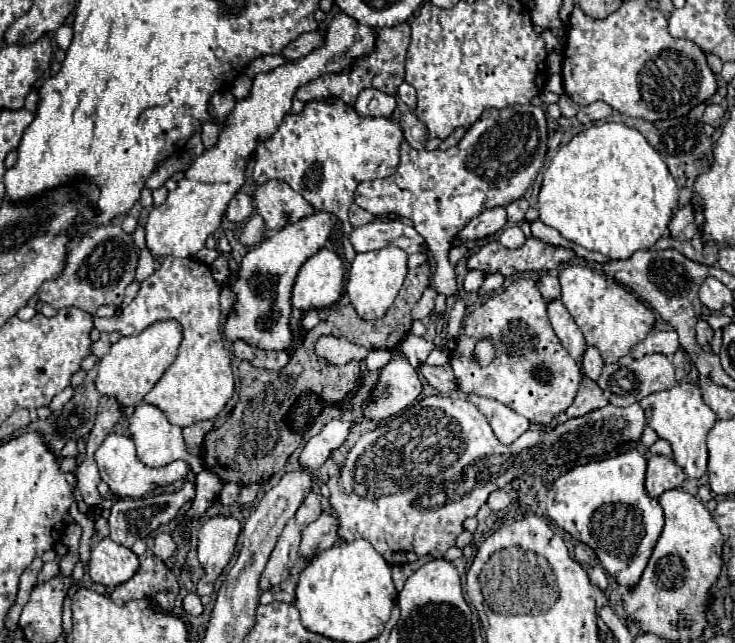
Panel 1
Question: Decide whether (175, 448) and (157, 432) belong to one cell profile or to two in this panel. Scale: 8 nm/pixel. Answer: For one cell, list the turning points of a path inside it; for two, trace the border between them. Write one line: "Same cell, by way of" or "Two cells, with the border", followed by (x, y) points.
Same cell, by way of (171, 436)

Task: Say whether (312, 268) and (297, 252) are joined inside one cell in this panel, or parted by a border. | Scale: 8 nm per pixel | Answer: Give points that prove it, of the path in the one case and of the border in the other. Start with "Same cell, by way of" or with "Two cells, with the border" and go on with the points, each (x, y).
Two cells, with the border (294, 310), (291, 303), (291, 293), (293, 285), (296, 284), (298, 272), (311, 255), (315, 255), (319, 249), (328, 245)

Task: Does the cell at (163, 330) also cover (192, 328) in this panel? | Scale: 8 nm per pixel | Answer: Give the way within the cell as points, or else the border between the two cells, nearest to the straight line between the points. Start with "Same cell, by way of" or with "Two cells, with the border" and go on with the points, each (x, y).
Two cells, with the border (136, 335), (145, 331), (147, 327), (157, 323), (157, 321), (177, 321), (182, 327), (182, 341), (176, 357)

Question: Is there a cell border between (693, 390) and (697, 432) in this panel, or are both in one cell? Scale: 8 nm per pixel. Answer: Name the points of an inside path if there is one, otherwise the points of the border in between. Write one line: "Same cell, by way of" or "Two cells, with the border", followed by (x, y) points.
Same cell, by way of (692, 415)

